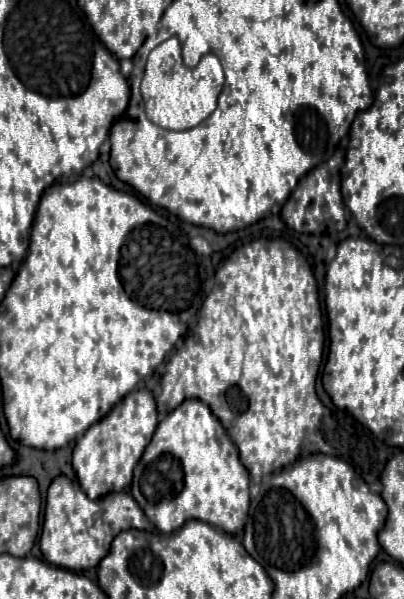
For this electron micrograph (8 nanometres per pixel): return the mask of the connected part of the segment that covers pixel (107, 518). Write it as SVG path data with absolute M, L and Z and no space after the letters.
M61 474L53 478L47 490L45 522L39 546L47 562L81 572L87 568L95 568L99 560L109 552L111 540L127 528L151 530L149 520L129 492L109 492L97 500L91 500L79 484L71 482L65 474Z

